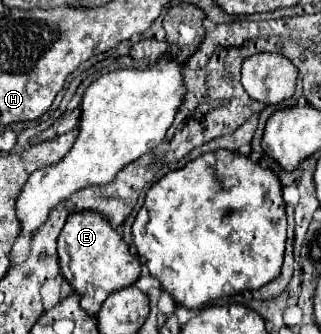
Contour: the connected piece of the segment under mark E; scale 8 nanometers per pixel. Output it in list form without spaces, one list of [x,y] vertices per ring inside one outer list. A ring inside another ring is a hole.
[[[81,210],[71,214],[59,234],[57,254],[61,274],[71,282],[73,290],[81,292],[81,308],[87,314],[97,314],[111,292],[135,284],[135,280],[141,276],[141,264],[137,256],[131,252],[123,236],[99,212]]]

